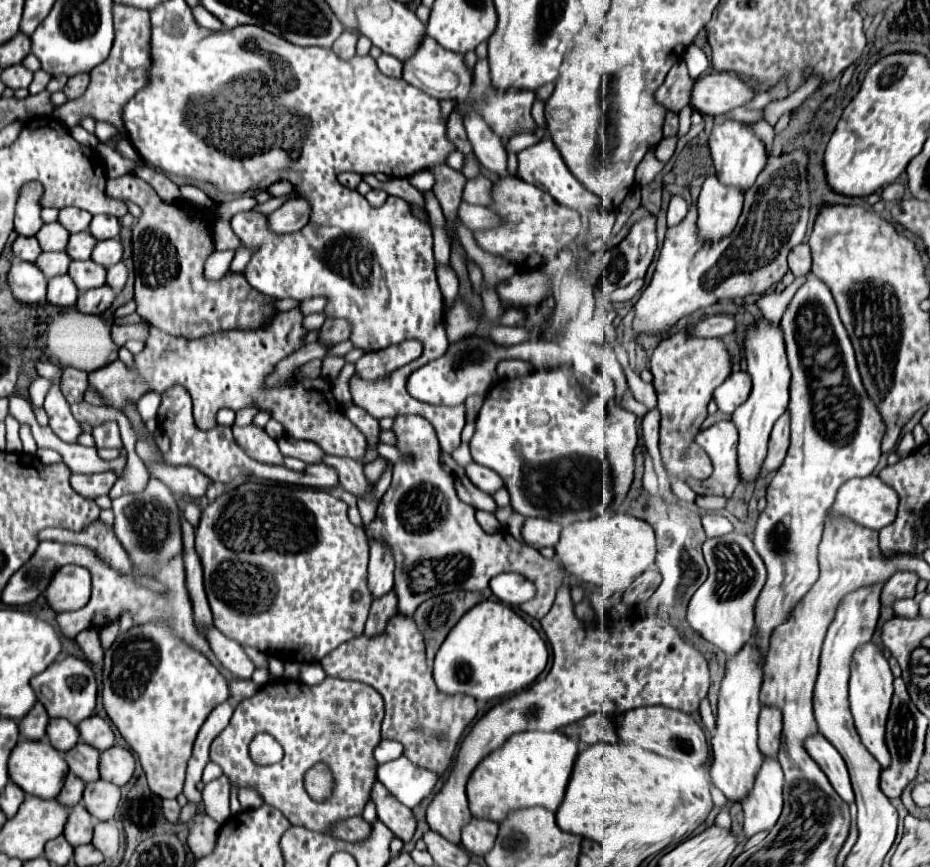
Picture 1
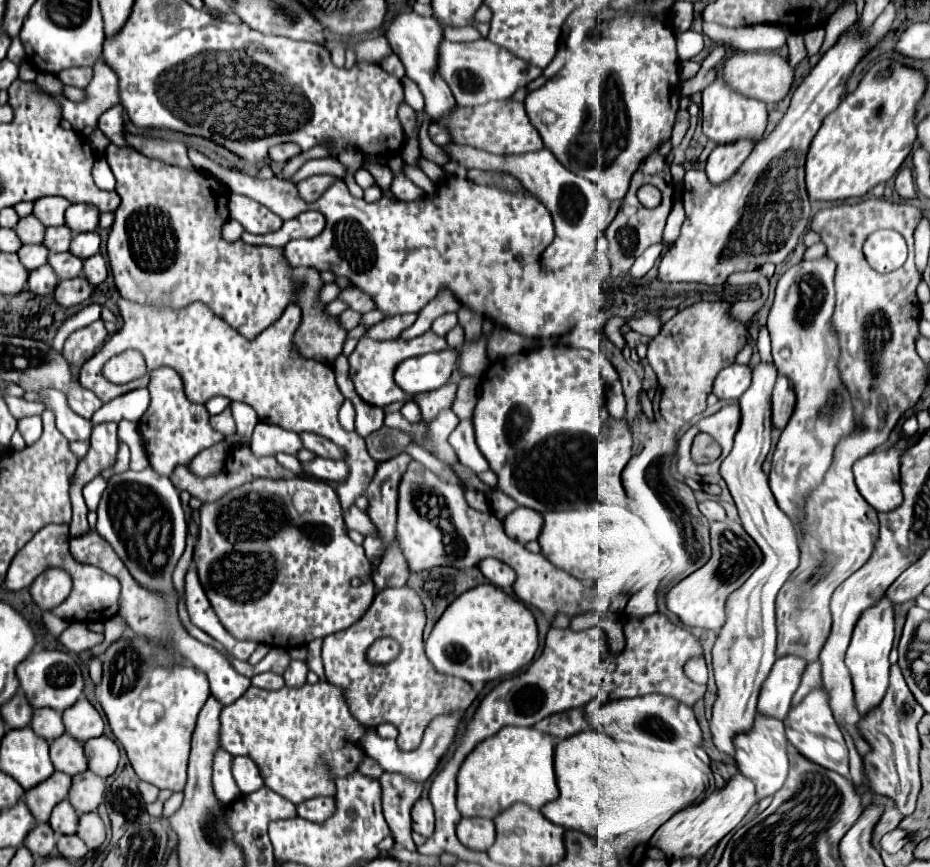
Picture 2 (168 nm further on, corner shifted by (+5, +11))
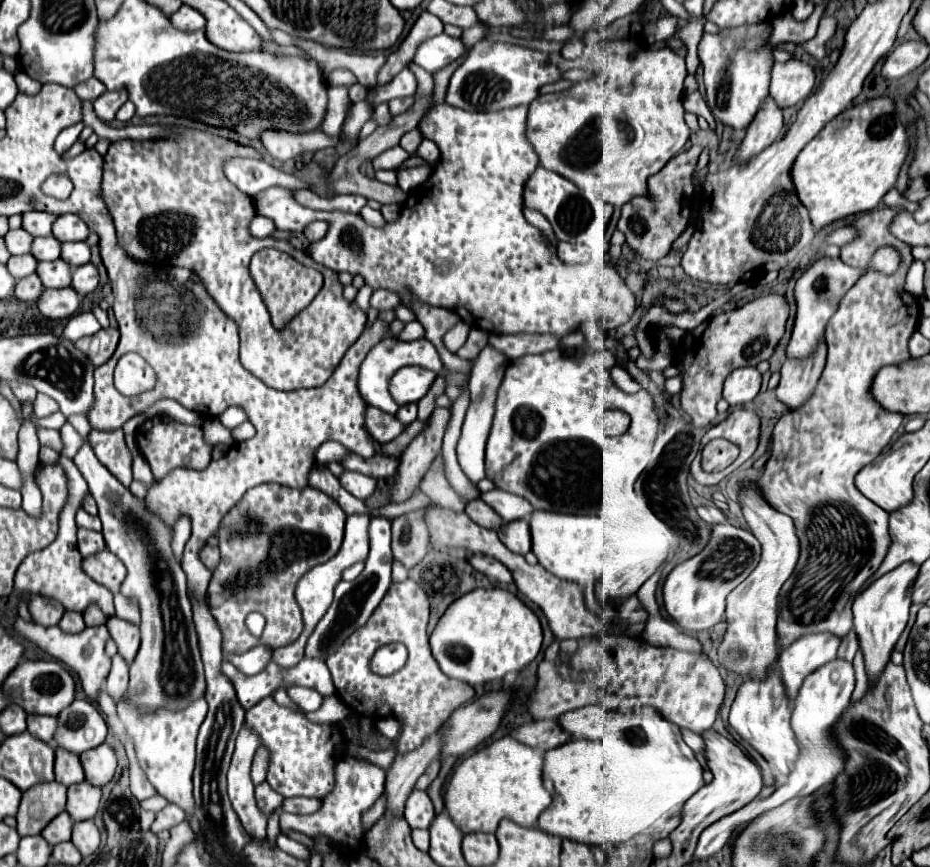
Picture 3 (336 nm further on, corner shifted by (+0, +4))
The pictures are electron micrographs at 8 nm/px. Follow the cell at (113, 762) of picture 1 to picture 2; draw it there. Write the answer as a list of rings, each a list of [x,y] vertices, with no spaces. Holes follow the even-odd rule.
[[[108,736],[92,738],[84,744],[84,752],[88,758],[88,768],[94,774],[108,778],[116,772],[118,762],[120,762],[120,748],[112,738]]]

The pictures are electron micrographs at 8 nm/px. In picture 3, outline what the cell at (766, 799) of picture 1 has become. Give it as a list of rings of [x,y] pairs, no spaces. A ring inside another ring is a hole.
[[[773,665],[763,681],[747,679],[739,687],[729,715],[729,725],[783,775],[789,775],[789,763],[797,759],[797,739],[789,725],[791,709],[793,705],[785,697],[785,685],[781,685],[781,679],[777,677],[777,665]]]

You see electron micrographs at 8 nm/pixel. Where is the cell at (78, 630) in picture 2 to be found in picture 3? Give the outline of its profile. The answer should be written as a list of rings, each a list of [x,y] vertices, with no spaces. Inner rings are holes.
[[[65,611],[65,615],[63,615],[63,619],[61,619],[59,627],[61,627],[63,631],[67,631],[67,633],[79,633],[79,631],[85,627],[85,623],[83,623],[81,613]]]

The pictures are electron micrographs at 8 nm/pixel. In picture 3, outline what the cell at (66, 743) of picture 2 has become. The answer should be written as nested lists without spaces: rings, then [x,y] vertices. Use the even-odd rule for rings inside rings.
[[[65,749],[55,751],[55,781],[63,785],[73,785],[85,781],[85,773],[79,761],[79,755],[69,753]]]

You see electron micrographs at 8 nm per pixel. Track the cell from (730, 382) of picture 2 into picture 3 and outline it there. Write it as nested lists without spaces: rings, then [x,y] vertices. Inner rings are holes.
[[[741,367],[733,371],[723,387],[723,399],[729,405],[743,405],[757,397],[761,389],[761,373],[757,367]]]

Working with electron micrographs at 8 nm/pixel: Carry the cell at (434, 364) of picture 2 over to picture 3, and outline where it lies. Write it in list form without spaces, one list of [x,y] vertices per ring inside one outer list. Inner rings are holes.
[[[401,367],[389,381],[389,393],[397,405],[417,403],[429,391],[435,375],[423,367]]]

